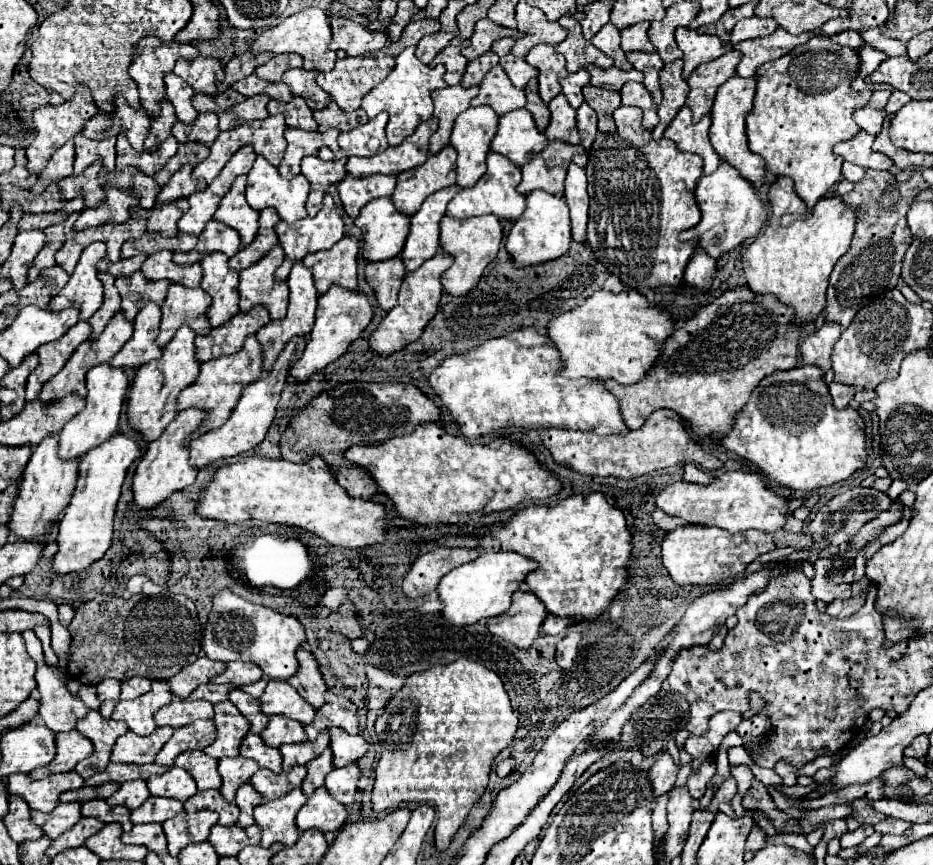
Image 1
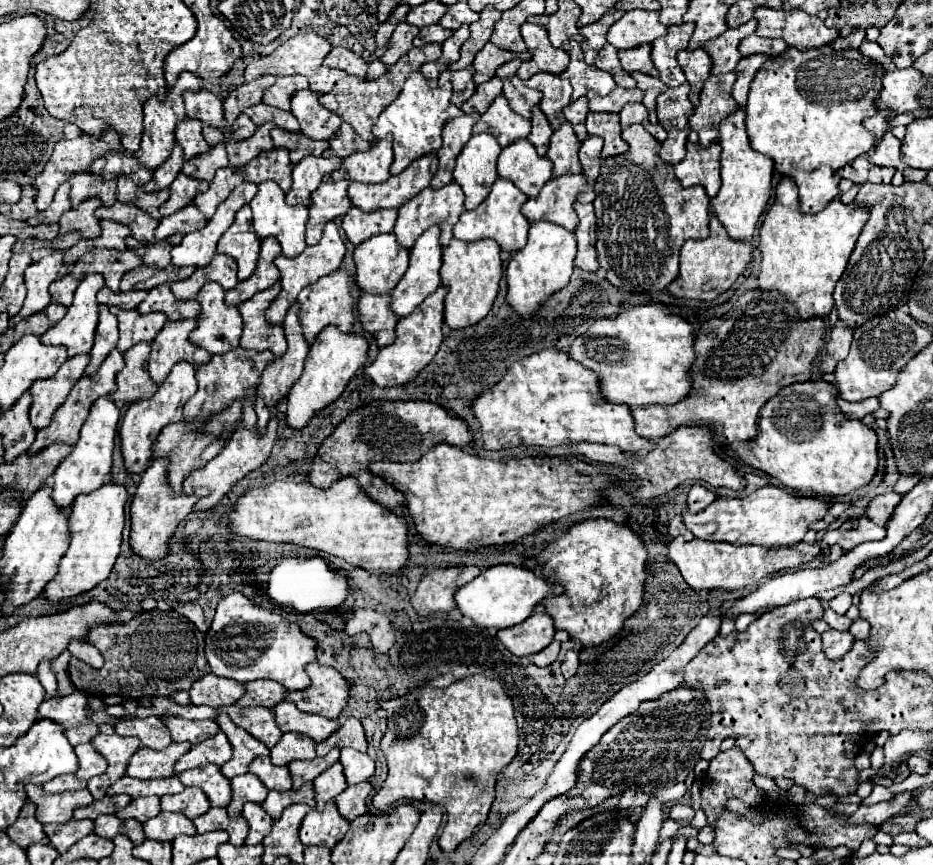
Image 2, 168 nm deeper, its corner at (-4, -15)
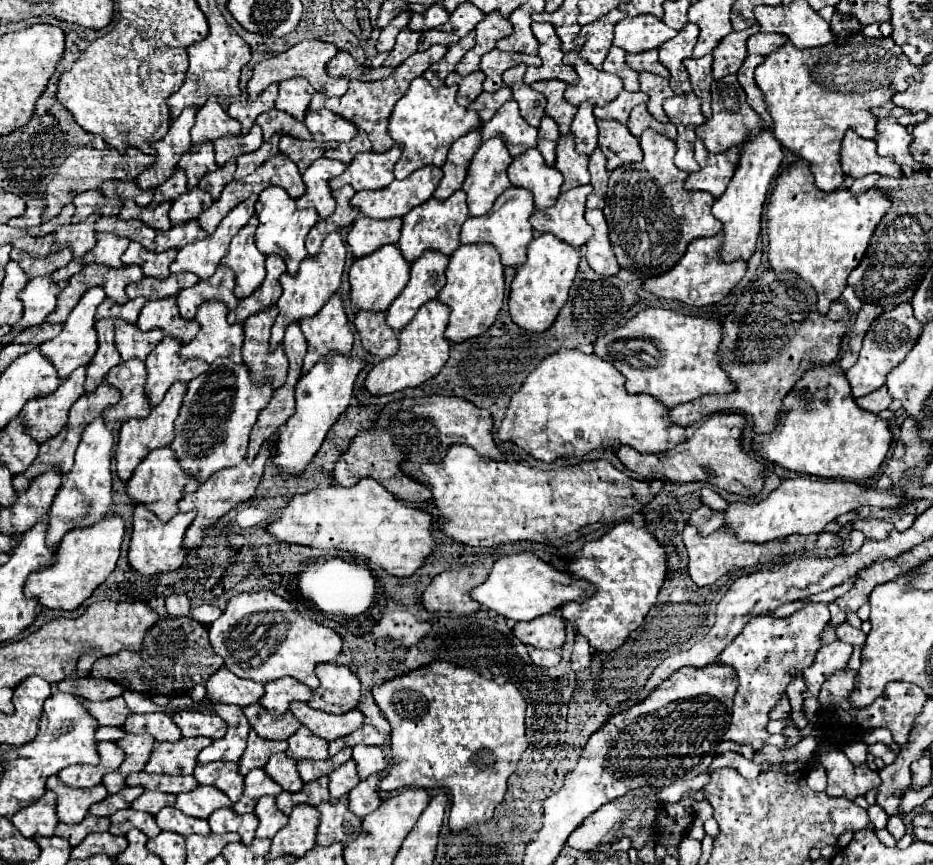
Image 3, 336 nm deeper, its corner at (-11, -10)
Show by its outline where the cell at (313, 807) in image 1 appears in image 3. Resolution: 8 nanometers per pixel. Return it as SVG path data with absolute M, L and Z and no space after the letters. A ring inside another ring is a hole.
M339 798L333 802L323 802L317 806L321 812L319 828L317 828L317 844L331 846L333 842L353 842L361 832L361 818L349 810L347 798Z

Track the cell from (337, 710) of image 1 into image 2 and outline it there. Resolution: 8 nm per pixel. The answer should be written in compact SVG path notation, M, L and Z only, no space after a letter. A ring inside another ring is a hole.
M354 717L342 719L340 727L328 739L324 739L316 745L316 753L326 755L332 747L354 747L354 749L366 753L366 737L364 737L362 723Z

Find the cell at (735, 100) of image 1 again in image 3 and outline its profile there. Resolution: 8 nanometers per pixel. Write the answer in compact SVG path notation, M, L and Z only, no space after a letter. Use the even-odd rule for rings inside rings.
M765 130L759 138L753 138L747 144L743 144L737 172L731 178L725 194L717 198L713 204L713 216L719 218L723 224L723 244L719 250L723 262L735 262L735 260L747 262L755 252L761 230L763 202L767 198L771 180L781 166L781 160L783 160L783 148L777 142L777 138L773 138L771 130Z

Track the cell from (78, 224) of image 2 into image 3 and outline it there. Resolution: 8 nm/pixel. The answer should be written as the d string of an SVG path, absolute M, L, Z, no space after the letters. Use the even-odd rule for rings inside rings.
M93 214L81 224L59 226L57 234L53 234L57 246L53 250L49 250L49 252L69 248L73 258L83 258L95 244L95 222L97 222L97 218L99 218L99 214Z

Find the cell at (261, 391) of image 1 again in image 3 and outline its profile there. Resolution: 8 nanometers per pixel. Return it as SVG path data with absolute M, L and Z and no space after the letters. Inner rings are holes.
M265 444L265 446L259 450L259 454L255 456L255 460L253 460L251 464L247 464L247 462L243 460L243 462L241 462L239 466L235 466L235 468L221 470L221 472L213 474L203 486L199 486L197 492L187 494L185 498L181 498L181 502L179 502L179 512L189 512L189 510L195 510L195 512L197 512L195 520L191 522L191 526L189 526L189 530L185 532L185 538L183 538L185 550L201 548L201 546L203 546L203 538L205 538L205 530L207 530L209 526L215 526L215 524L217 524L229 510L233 510L237 504L247 502L249 498L253 498L253 494L255 494L255 490L257 490L257 484L259 484L259 480L261 480L261 476L263 476L265 462L267 462L269 456L271 456L271 452L269 452L269 446Z

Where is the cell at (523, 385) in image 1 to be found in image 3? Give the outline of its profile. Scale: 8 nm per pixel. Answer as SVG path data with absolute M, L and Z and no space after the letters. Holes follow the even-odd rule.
M559 350L547 356L511 398L507 416L499 428L499 438L503 442L511 440L537 460L555 462L559 458L583 456L591 450L617 450L619 446L631 446L637 452L665 452L681 444L687 438L687 432L685 428L669 422L669 408L653 396L629 394L625 390L625 376L609 362L595 354L583 354L581 350Z

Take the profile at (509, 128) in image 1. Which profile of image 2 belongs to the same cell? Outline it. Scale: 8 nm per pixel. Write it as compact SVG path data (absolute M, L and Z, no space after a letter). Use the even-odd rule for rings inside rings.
M520 139L518 143L504 147L496 167L500 177L510 179L528 197L536 197L542 185L552 177L550 159L538 157L528 139Z

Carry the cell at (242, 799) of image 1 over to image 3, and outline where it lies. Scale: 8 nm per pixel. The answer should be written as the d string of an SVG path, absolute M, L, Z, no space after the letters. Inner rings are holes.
M263 796L255 806L255 814L259 818L257 838L273 838L287 824L287 816L277 808L273 796Z

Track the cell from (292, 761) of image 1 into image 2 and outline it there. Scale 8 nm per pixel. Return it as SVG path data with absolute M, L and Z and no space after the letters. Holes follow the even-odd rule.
M334 747L326 757L316 757L312 761L292 761L288 765L292 781L294 781L294 789L300 789L302 783L306 781L314 781L322 771L326 771L330 765L334 765L340 757L340 749Z

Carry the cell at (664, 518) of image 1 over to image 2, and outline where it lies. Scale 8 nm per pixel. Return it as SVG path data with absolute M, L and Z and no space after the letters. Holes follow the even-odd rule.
M674 517L674 519L670 521L670 535L672 535L672 537L682 535L687 541L692 541L692 539L694 539L694 535L684 527L684 523L682 523L680 517Z

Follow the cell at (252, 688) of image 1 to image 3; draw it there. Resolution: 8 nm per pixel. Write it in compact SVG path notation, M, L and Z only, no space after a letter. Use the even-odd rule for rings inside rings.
M335 662L319 664L317 678L321 686L313 690L313 698L309 702L311 708L329 712L329 714L345 714L357 708L361 698L359 678L347 668Z

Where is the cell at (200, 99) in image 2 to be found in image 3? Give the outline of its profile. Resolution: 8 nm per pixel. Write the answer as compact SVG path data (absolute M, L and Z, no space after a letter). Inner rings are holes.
M211 98L195 118L195 124L191 128L191 144L197 146L197 142L215 142L221 136L237 136L241 130L241 124L221 108L221 104Z

